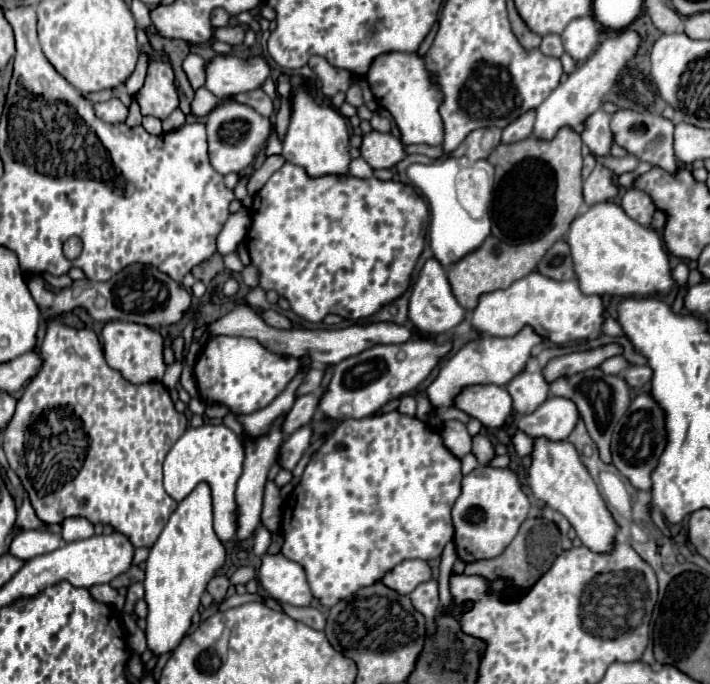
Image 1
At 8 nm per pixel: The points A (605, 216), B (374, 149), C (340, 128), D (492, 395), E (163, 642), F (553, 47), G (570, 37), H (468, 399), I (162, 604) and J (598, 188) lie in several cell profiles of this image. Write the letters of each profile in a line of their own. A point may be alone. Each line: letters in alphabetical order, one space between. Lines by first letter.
A
B
C
D H
E I
F
G
J

